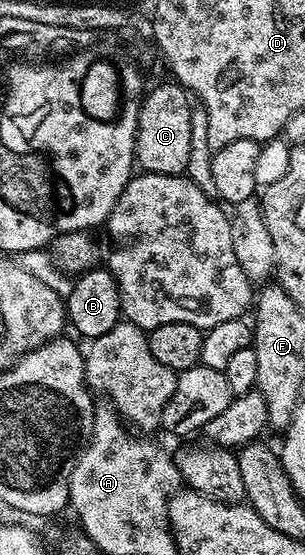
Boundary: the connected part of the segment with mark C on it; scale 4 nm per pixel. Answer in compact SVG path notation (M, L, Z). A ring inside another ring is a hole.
M174 85L150 87L139 103L135 161L149 174L183 174L191 158L191 102L188 91Z

